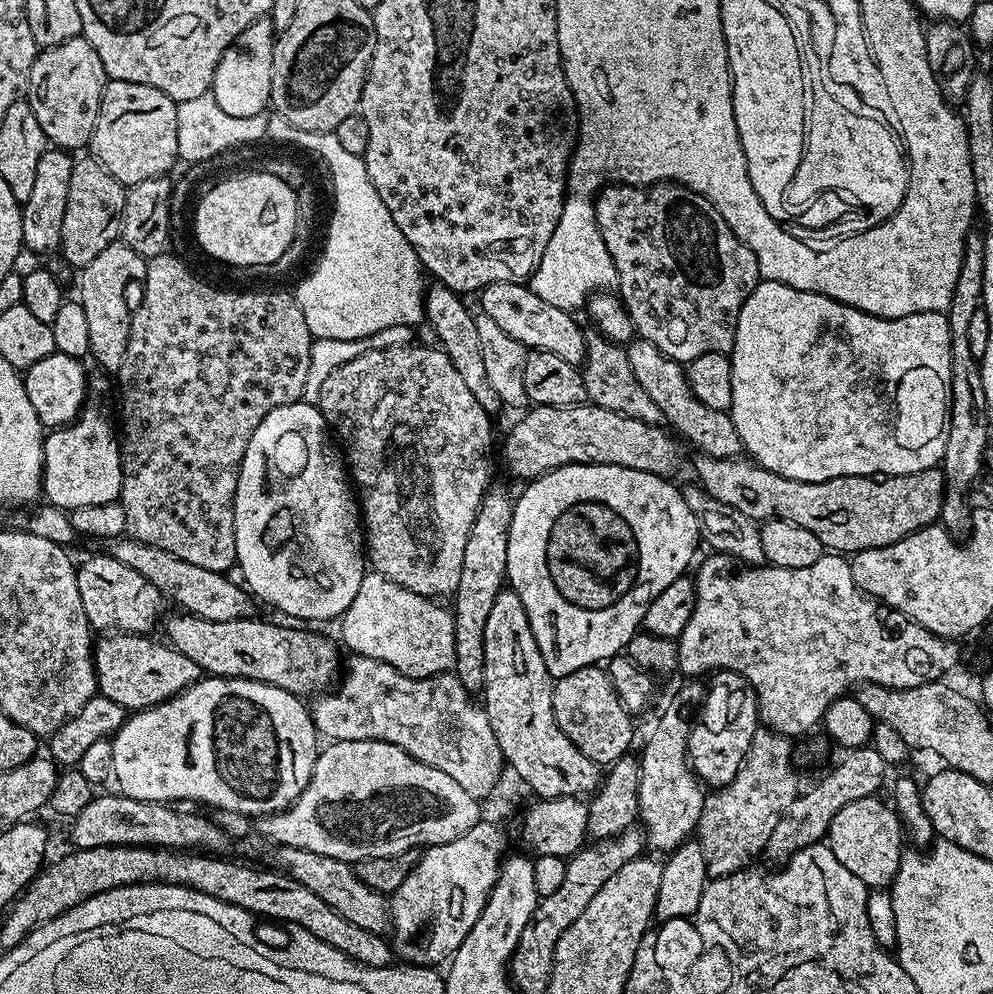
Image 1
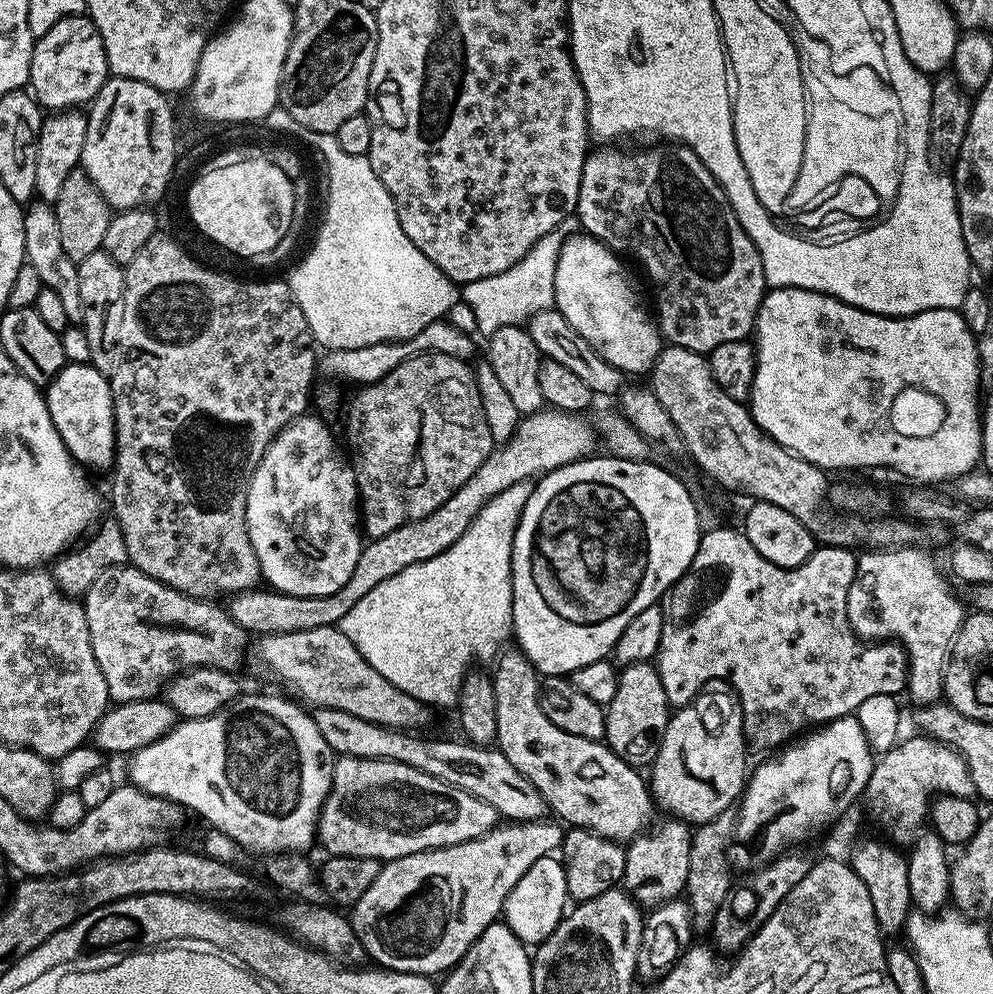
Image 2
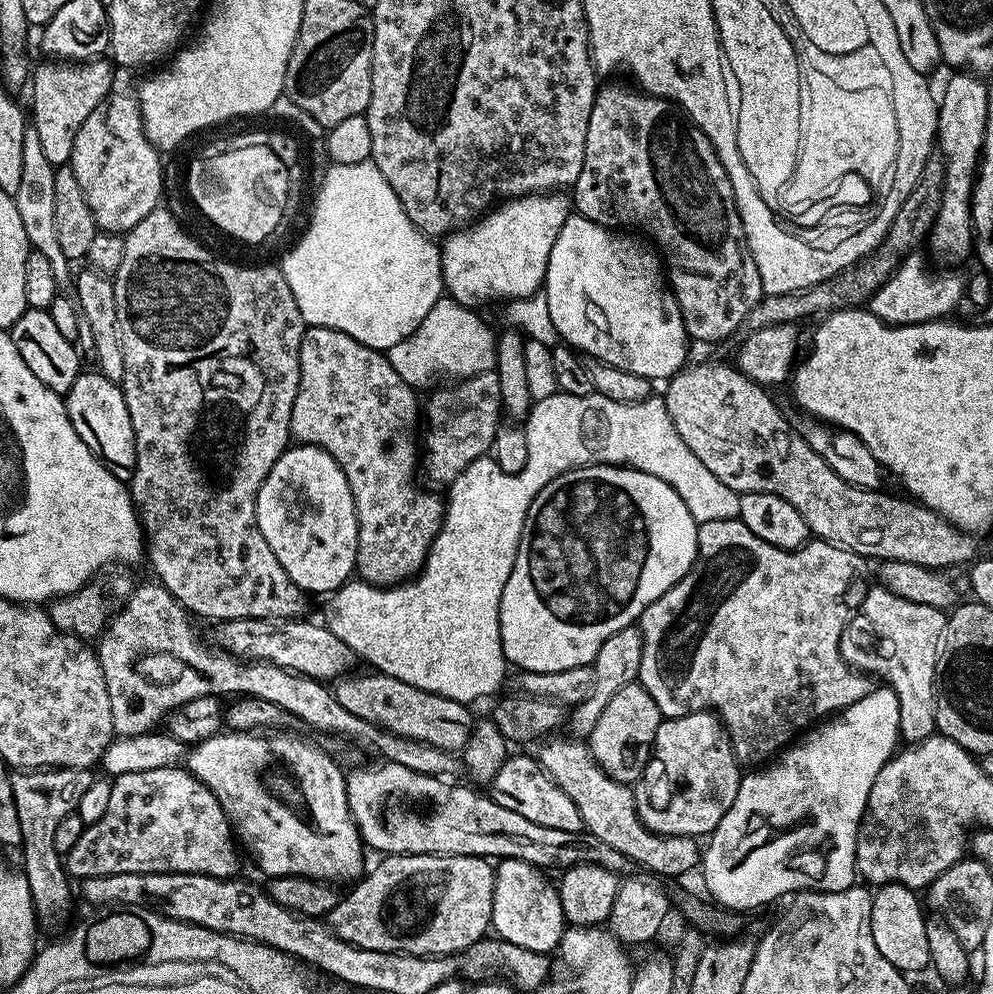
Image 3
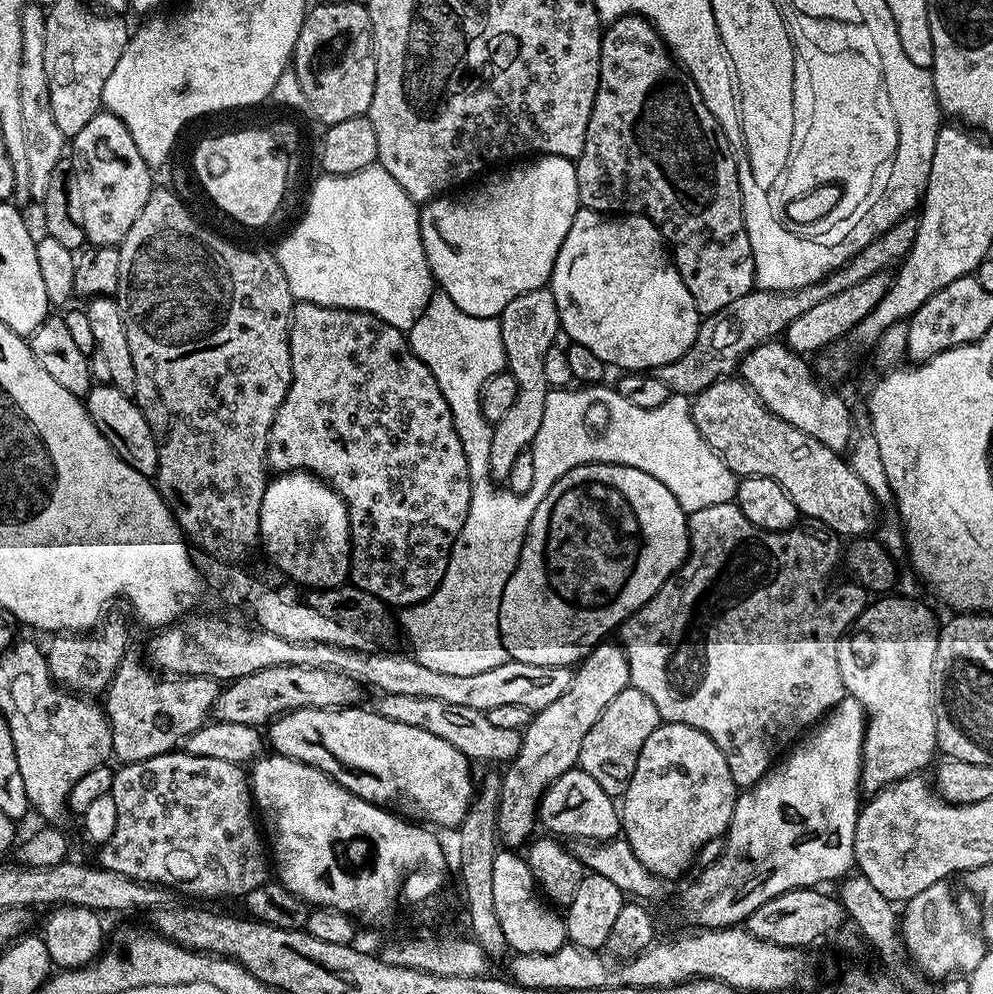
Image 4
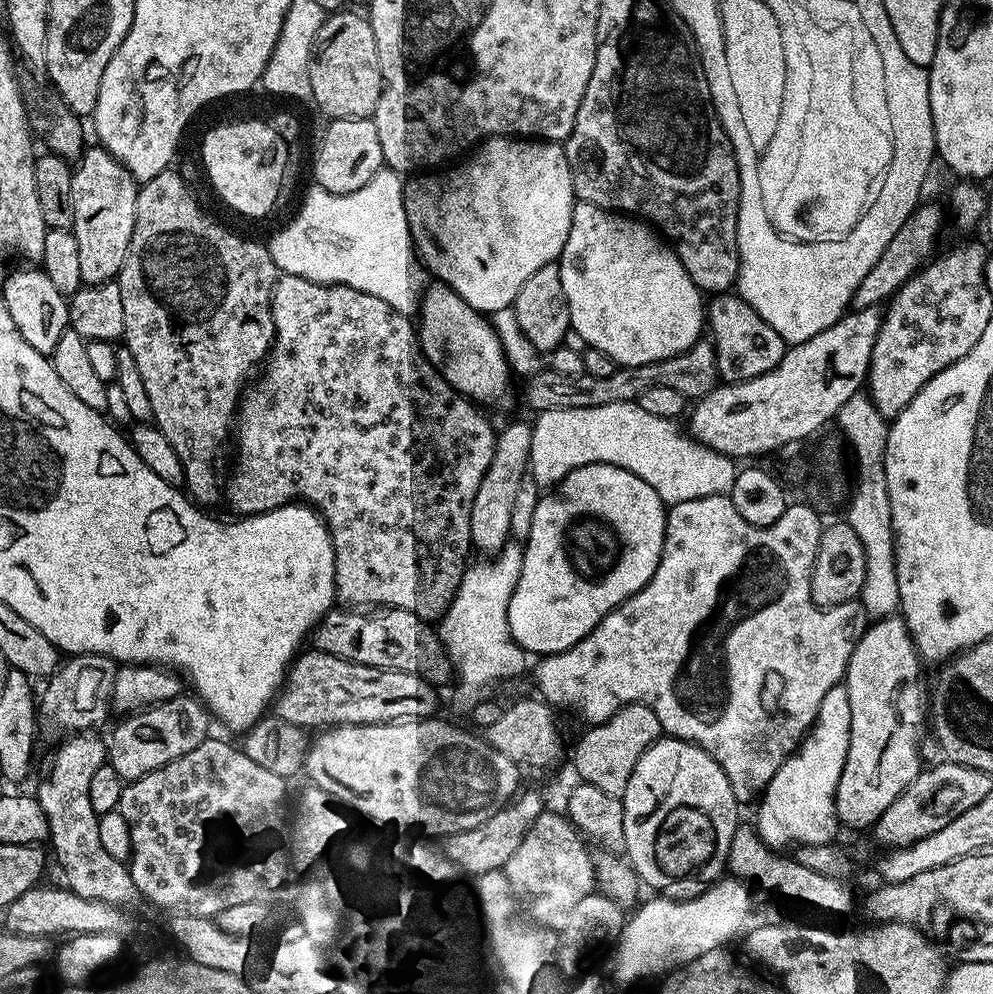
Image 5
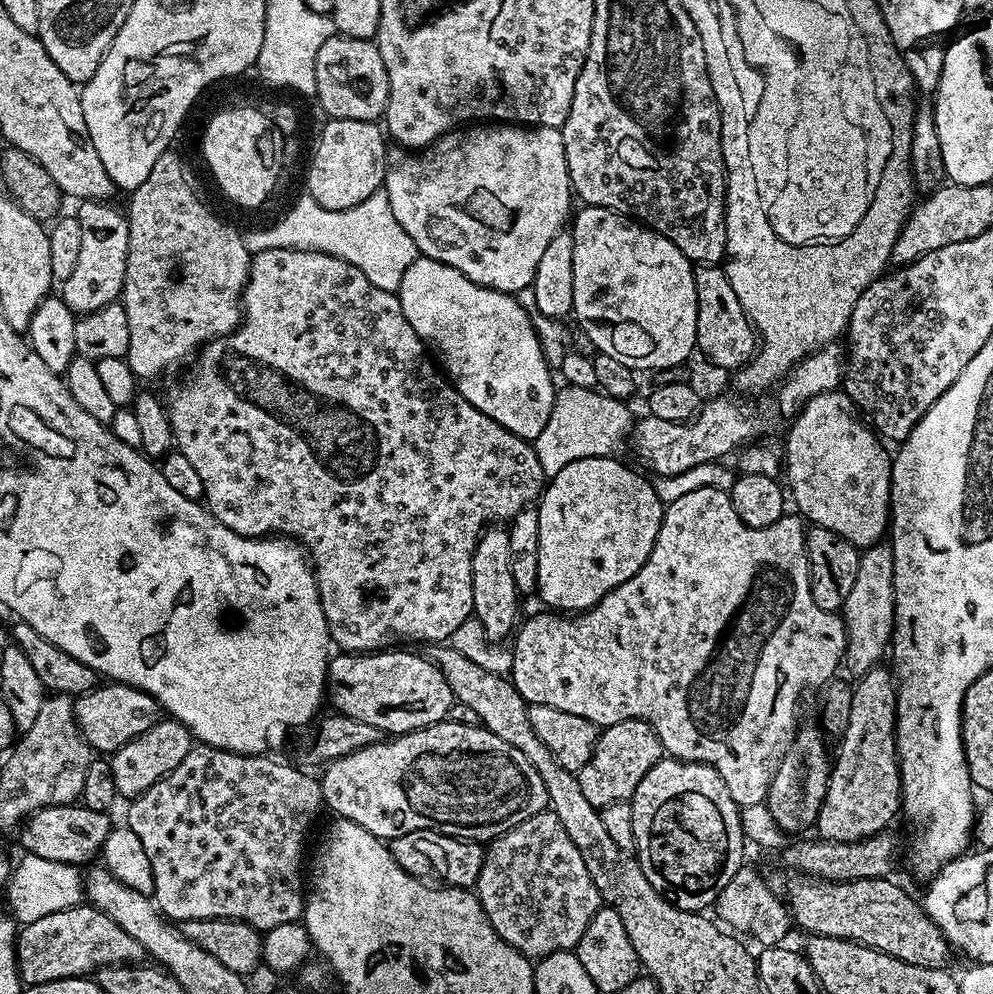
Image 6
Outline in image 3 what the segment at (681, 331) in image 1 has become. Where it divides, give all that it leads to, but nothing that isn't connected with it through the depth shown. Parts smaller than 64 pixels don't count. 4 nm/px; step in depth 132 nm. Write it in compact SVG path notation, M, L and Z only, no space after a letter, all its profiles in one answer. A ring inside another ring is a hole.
M608 84L605 88L603 85L597 91L594 106L590 110L590 126L586 126L586 154L582 162L582 174L578 174L578 182L570 189L571 203L579 215L590 218L590 222L601 224L604 228L616 230L623 226L628 230L641 228L642 231L649 232L653 240L651 243L662 253L662 260L666 265L666 279L672 293L676 296L678 306L682 309L682 318L689 337L693 341L705 340L708 344L714 343L715 340L724 340L740 326L742 328L745 325L750 310L754 310L754 306L765 296L762 278L758 274L758 266L754 266L754 258L746 246L746 234L742 230L742 218L736 209L730 178L710 142L710 138L706 138L704 131L698 125L693 124L675 103L661 96L649 95L639 87L631 87L627 88L624 84Z

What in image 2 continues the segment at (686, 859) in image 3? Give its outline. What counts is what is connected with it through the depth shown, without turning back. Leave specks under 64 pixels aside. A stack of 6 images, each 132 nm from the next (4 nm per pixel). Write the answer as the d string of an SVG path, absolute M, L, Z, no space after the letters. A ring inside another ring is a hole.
M508 646L499 653L498 659L495 661L494 667L496 672L491 673L492 685L494 686L494 702L498 702L498 734L494 741L495 747L499 748L502 754L506 754L506 758L510 758L510 763L514 765L514 770L518 770L518 774L522 774L526 778L530 778L530 782L534 783L536 789L542 794L545 802L548 804L551 813L560 819L569 827L590 829L591 832L597 833L599 836L605 837L608 840L613 840L616 843L627 843L634 837L641 834L651 825L653 810L656 810L655 803L651 796L651 789L647 781L639 776L637 769L626 763L622 758L618 758L618 754L614 754L608 749L607 743L599 740L587 740L586 738L578 738L574 734L566 734L566 730L558 730L558 726L554 726L554 722L550 722L550 718L546 718L546 714L542 714L540 709L540 685L538 673L533 664L527 660L519 647Z

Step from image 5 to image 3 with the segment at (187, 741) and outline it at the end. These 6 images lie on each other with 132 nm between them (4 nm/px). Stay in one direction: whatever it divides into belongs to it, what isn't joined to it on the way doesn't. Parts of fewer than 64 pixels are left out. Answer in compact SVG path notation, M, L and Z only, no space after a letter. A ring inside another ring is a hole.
M159 582L151 583L141 583L134 590L134 594L123 601L122 607L109 619L107 628L104 629L98 640L100 665L102 674L106 678L106 694L110 694L110 718L114 722L114 733L117 737L146 734L159 729L173 710L186 702L194 702L194 698L253 696L254 698L266 698L266 702L274 702L274 706L282 706L282 710L291 713L294 718L299 721L300 719L305 720L306 723L322 732L333 732L336 736L345 736L346 739L353 740L358 747L369 748L370 751L377 752L380 755L377 757L389 764L401 764L418 774L441 778L447 777L449 775L447 772L454 771L456 766L458 768L458 760L453 753L430 746L421 740L411 740L405 736L388 732L370 722L362 722L362 718L350 714L350 710L345 710L341 706L335 691L325 681L291 672L265 660L242 660L211 643L210 645L204 644L199 630L192 625L194 620L189 612Z

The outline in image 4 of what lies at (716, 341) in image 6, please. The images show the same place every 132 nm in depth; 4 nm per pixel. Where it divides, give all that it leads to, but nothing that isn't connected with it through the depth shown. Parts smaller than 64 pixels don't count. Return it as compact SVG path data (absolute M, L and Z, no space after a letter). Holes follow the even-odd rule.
M779 339L768 340L742 358L738 376L775 416L790 422L790 426L802 430L802 434L818 438L822 446L830 446L830 450L841 454L847 453L854 439L852 412L842 397L827 392L816 381L817 373L814 368L812 373L811 366L804 360L807 359L801 353L790 351Z

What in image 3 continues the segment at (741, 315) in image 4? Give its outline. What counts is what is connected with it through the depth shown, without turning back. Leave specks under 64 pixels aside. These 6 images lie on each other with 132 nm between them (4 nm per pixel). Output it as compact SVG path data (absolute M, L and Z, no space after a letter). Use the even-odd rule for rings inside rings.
M933 154L926 166L922 166L922 174L918 174L918 182L914 182L914 190L906 194L906 202L894 214L890 230L884 240L875 250L863 260L851 264L846 270L826 278L826 282L818 282L809 288L786 294L764 296L750 310L746 324L749 329L770 326L771 324L796 324L807 316L819 317L821 314L837 312L840 308L855 308L864 306L871 301L872 296L879 288L900 269L900 263L913 255L915 244L923 245L927 241L932 224L938 218L938 210L942 206L942 194L946 186L946 166L939 155Z

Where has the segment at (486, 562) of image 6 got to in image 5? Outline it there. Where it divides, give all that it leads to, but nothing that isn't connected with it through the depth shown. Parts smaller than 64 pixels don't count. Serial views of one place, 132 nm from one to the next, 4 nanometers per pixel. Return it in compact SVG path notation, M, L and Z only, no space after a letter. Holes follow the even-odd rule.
M516 420L497 431L494 458L490 458L482 486L478 486L478 494L474 494L474 506L470 506L472 548L484 552L480 554L501 552L510 542L510 510L514 507L514 493L517 492L518 485L530 472L533 431L533 425L528 425L524 420Z

